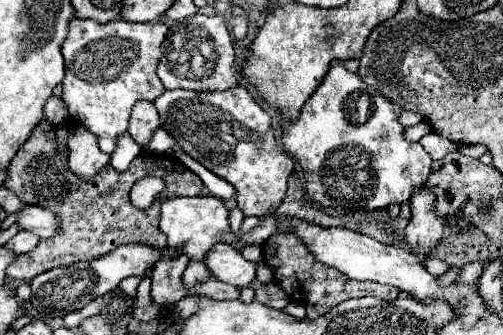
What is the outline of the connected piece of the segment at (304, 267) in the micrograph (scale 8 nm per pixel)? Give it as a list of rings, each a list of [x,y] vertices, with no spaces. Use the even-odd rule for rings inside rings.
[[[276,234],[276,238],[270,238],[262,246],[262,254],[264,254],[266,266],[270,266],[276,272],[276,282],[280,284],[280,288],[288,292],[292,300],[312,304],[320,314],[326,314],[330,308],[350,298],[376,296],[382,300],[396,300],[400,294],[400,290],[394,286],[382,286],[374,282],[356,282],[356,280],[346,278],[338,270],[320,264],[316,258],[312,258],[312,254],[302,246],[300,238],[296,238],[294,234]]]

